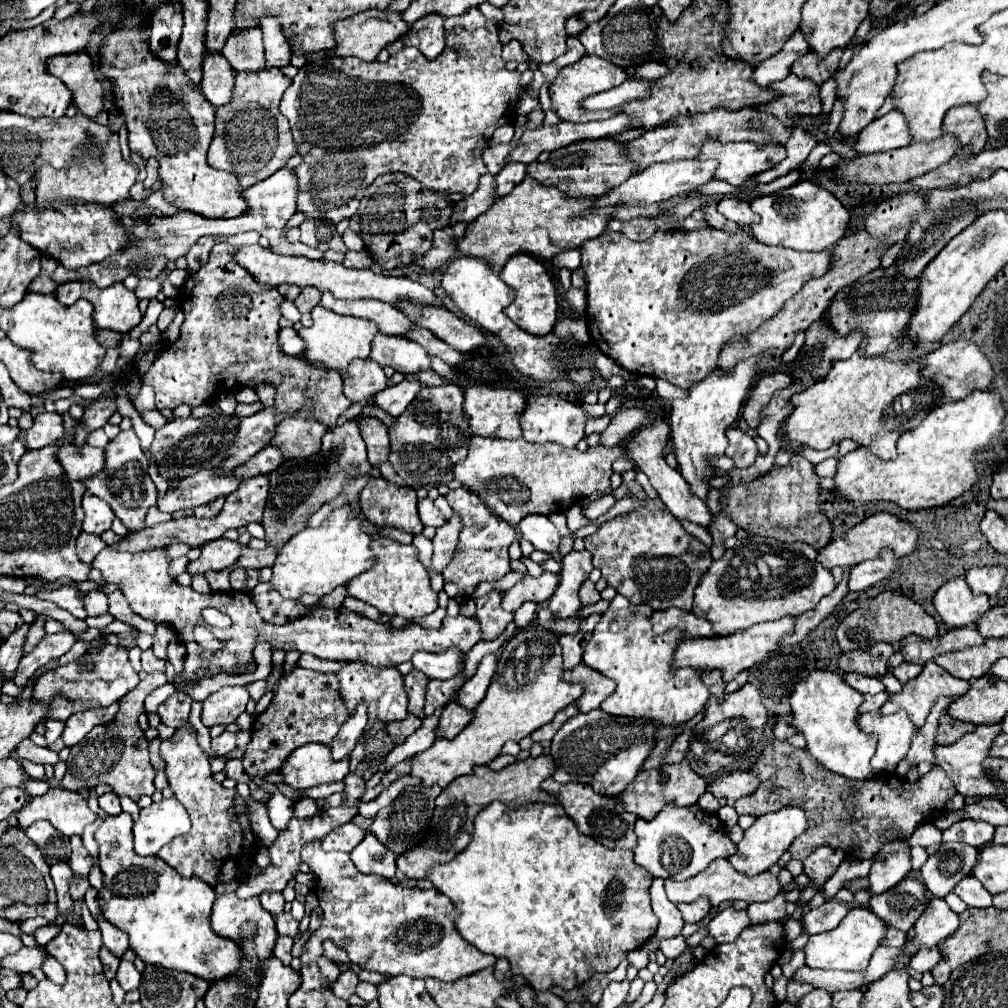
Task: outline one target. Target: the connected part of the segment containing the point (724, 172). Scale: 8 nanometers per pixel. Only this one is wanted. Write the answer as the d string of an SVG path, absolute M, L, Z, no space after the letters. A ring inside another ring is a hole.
M735 142L735 144L703 144L703 152L697 156L699 160L717 158L719 168L715 170L713 180L725 180L731 186L739 188L751 176L773 168L785 158L783 144L751 144L751 142Z

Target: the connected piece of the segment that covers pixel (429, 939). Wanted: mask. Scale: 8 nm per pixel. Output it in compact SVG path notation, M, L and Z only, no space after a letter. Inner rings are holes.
M321 840L307 842L301 850L301 860L307 862L311 872L317 876L315 894L325 914L321 928L309 940L333 940L349 954L351 964L385 976L431 976L443 982L453 982L497 962L495 956L479 952L459 936L459 930L455 928L459 910L447 896L443 896L435 888L409 890L395 886L383 876L361 874L351 862L349 854L325 852L321 848ZM365 920L371 924L371 928L367 930L369 934L361 934L365 932L361 928L361 922ZM347 922L359 922L359 926L355 924L355 934L349 930Z

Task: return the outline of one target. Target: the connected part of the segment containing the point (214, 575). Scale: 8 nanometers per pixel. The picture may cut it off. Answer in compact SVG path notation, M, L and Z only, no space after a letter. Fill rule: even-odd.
M223 570L223 572L207 572L205 578L211 586L213 592L229 592L231 586L229 586L229 572L231 570Z

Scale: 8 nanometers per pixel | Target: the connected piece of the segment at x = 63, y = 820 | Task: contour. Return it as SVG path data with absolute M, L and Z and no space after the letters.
M51 784L43 796L29 800L25 808L15 812L15 816L19 828L27 828L37 820L49 820L61 834L67 836L81 834L87 824L97 820L97 814L87 806L81 794L65 790L57 784Z

